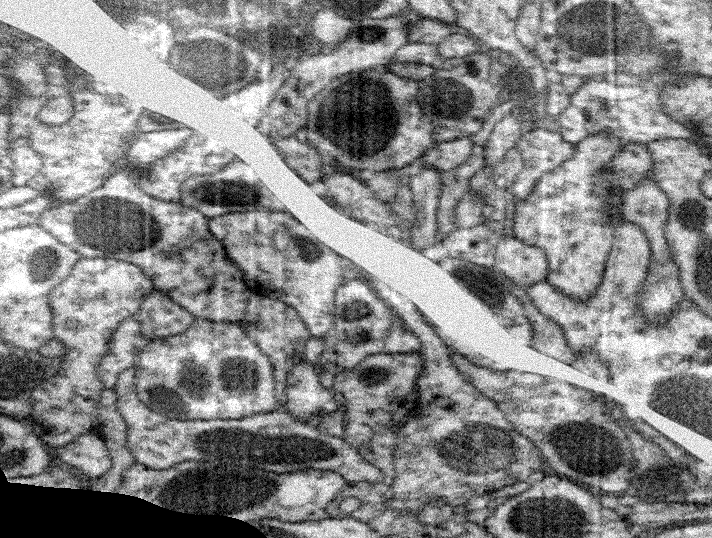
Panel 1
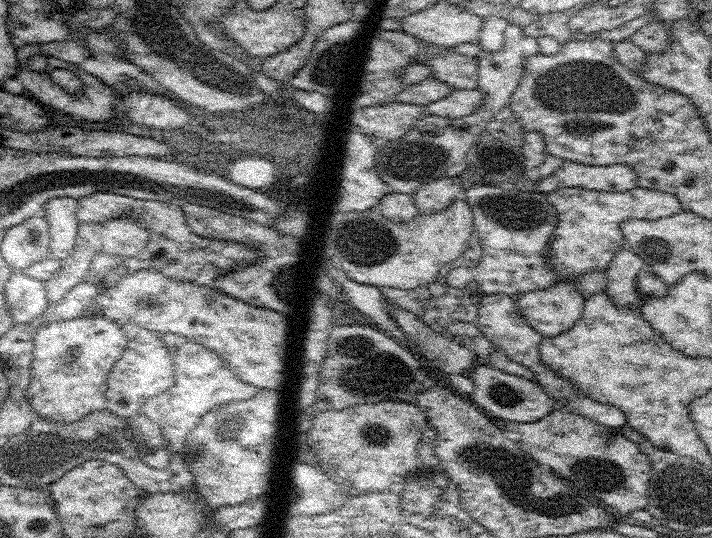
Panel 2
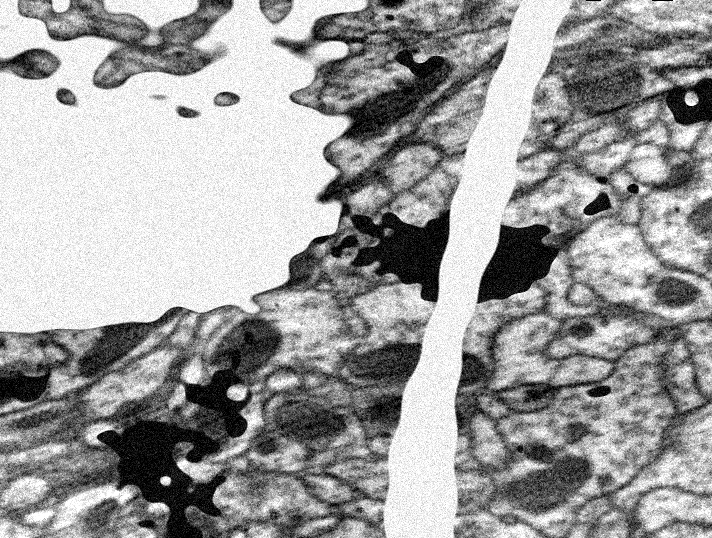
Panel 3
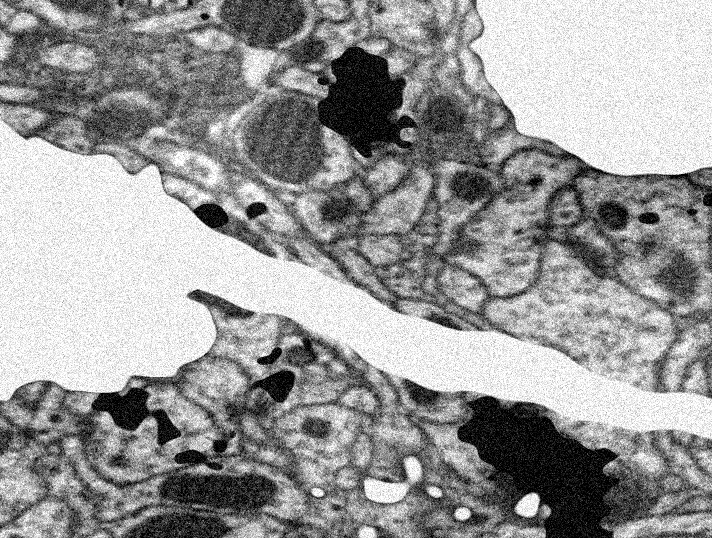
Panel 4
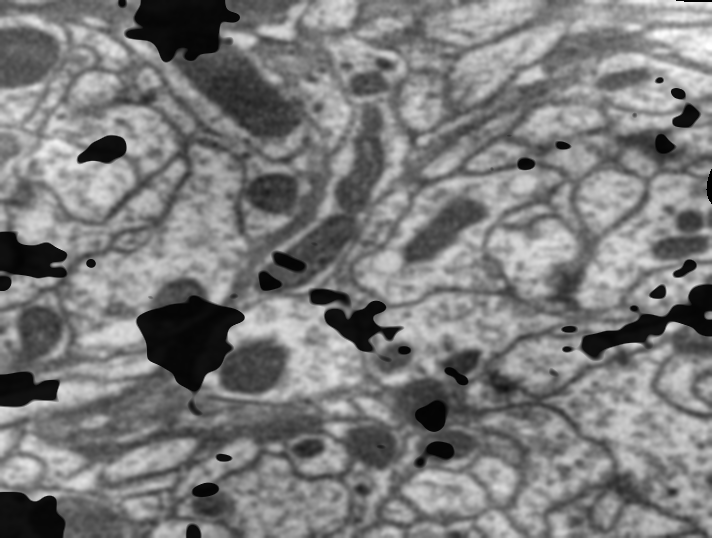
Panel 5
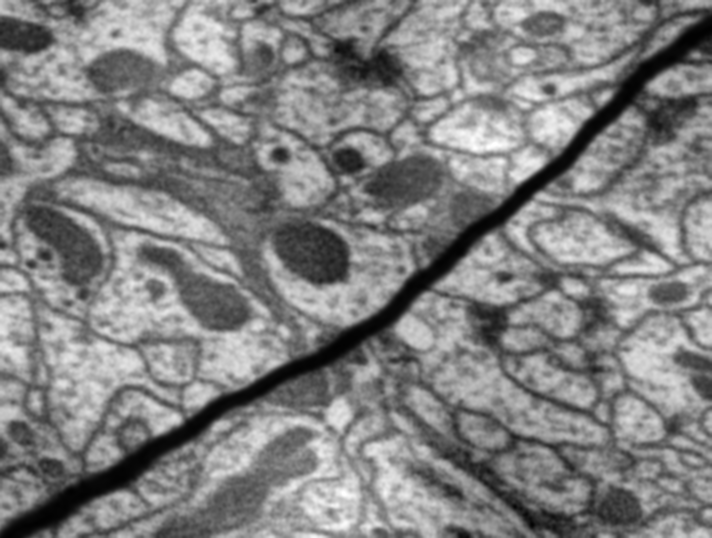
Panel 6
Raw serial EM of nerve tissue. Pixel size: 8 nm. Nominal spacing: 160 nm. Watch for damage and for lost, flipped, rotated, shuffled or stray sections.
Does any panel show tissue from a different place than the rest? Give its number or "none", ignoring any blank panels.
none

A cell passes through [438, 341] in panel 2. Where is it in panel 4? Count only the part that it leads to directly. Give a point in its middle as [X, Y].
[361, 273]

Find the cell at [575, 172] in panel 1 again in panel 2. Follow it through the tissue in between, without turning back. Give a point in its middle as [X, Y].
[588, 234]

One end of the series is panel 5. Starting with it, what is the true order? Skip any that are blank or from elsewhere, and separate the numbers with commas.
5, 6, 3, 2, 4, 1

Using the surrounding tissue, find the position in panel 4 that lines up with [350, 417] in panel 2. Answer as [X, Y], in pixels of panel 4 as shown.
[297, 420]

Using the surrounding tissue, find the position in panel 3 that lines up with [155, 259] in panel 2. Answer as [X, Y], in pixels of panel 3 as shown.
[11, 353]

